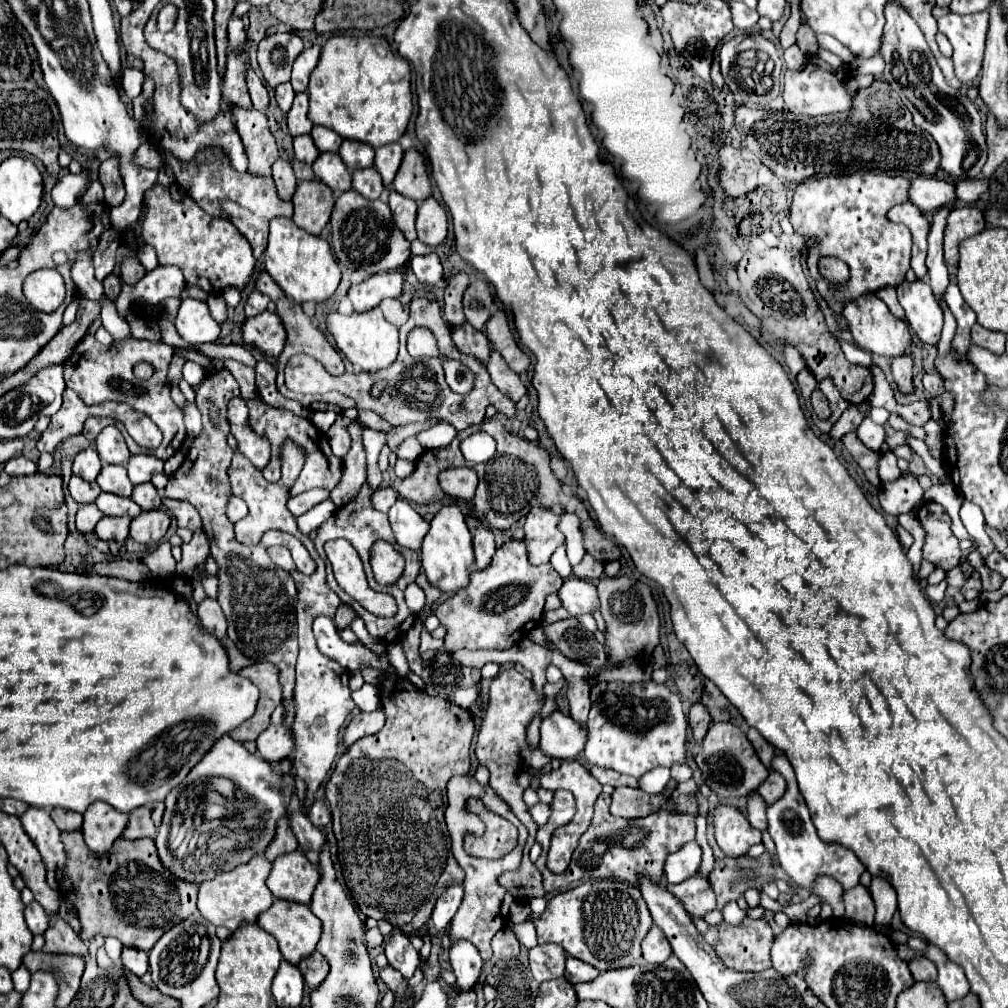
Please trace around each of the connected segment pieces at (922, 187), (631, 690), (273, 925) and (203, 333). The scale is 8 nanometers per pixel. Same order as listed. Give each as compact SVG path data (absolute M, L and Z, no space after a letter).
M917 177L911 183L909 199L923 213L935 213L941 207L953 209L957 195L955 195L953 183L947 183L943 179L935 179L935 177Z
M597 683L591 691L591 711L587 725L585 759L591 765L609 767L641 779L655 767L671 767L687 761L689 721L679 701L667 685L641 683Z
M275 899L273 905L259 915L257 925L277 939L283 959L293 965L297 965L301 959L309 957L315 951L315 945L321 935L321 921L311 913L309 905L291 903L291 901L283 901L283 899Z
M183 299L179 313L175 317L175 327L179 335L189 345L201 345L201 343L213 343L219 339L221 327L213 319L209 305L199 299Z

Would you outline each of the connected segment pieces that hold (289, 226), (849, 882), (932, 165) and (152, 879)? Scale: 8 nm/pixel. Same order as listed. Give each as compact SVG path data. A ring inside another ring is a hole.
M275 217L271 221L269 245L265 249L265 269L295 303L327 301L341 281L341 271L333 259L329 243L317 235L297 229L297 225L287 217Z
M773 757L771 767L775 771L779 771L787 781L785 795L781 799L777 799L777 803L767 807L769 835L775 841L779 861L781 861L783 869L787 871L787 875L795 883L805 887L810 893L818 875L829 875L829 877L837 879L843 885L845 891L859 885L859 877L865 871L865 865L847 847L841 847L839 843L825 843L825 841L819 839L819 835L817 835L817 831L815 831L815 827L811 823L805 799L801 797L801 793L797 789L797 781L795 781L795 773L793 773L791 763L785 757Z
M875 79L869 87L853 95L849 111L825 117L793 115L789 111L737 107L735 125L747 147L765 167L769 167L783 183L803 183L813 175L845 175L873 171L883 175L933 175L939 167L939 147L935 139L917 127L909 109L889 83Z
M81 831L61 833L61 839L67 851L67 871L61 891L65 891L65 899L71 901L79 915L83 925L81 937L87 939L101 933L117 937L125 947L151 951L165 931L195 913L197 885L181 883L173 873L169 875L157 855L155 839L117 839L111 851L103 855L89 851Z

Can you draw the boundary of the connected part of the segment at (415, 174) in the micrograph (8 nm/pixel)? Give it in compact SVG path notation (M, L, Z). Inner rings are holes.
M417 149L405 151L401 167L399 167L391 187L397 193L401 193L417 203L425 201L431 195L431 183L429 183L429 175L425 169L425 159Z

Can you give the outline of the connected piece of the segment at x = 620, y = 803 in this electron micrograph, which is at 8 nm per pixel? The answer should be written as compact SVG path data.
M617 787L611 795L611 813L615 817L625 819L637 819L651 815L653 811L659 811L661 805L665 805L665 799L669 795L647 795L641 789L631 787Z

